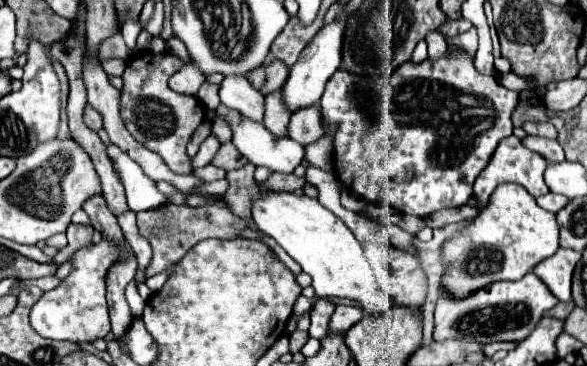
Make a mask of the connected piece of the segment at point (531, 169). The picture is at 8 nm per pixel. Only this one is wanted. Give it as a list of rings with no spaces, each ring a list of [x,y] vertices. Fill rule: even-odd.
[[[510,136],[510,138],[502,140],[502,142],[498,144],[494,156],[490,158],[488,166],[480,172],[480,176],[478,176],[476,182],[474,182],[474,196],[478,198],[480,208],[486,206],[486,202],[488,202],[490,194],[494,192],[494,188],[496,188],[498,184],[504,184],[504,182],[514,182],[514,184],[524,186],[534,198],[542,196],[542,194],[548,194],[548,186],[546,186],[546,182],[544,182],[544,178],[542,178],[546,166],[548,166],[548,162],[546,162],[540,154],[528,150],[516,136]]]

